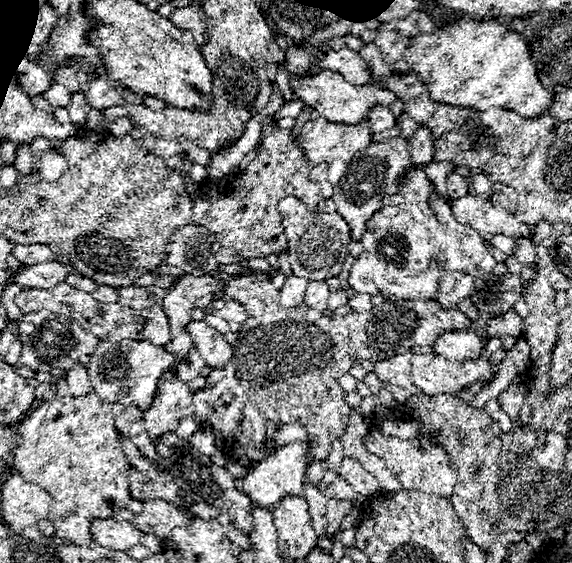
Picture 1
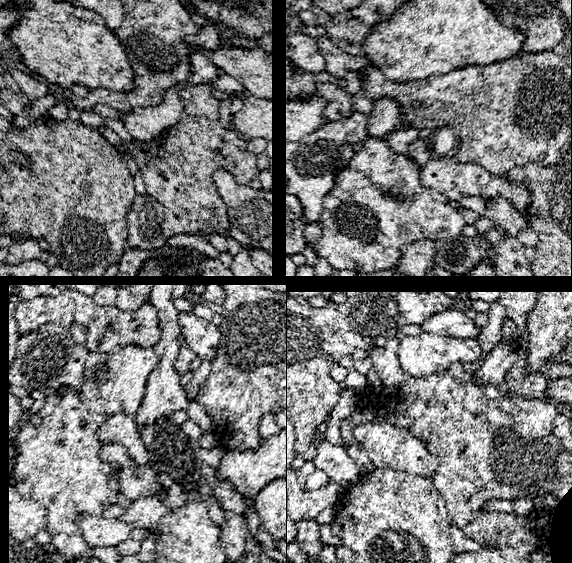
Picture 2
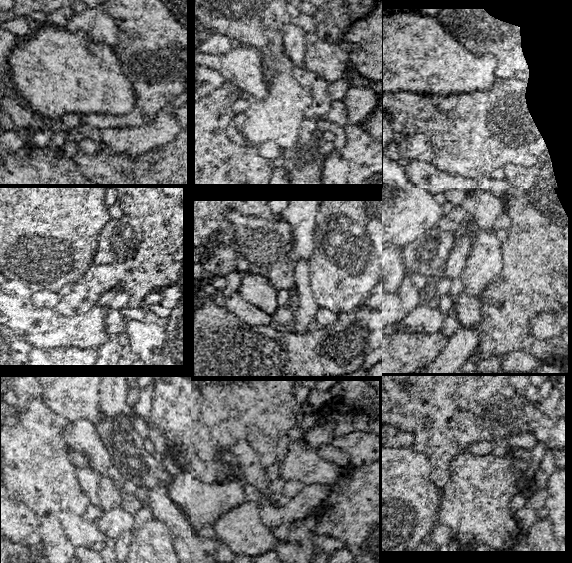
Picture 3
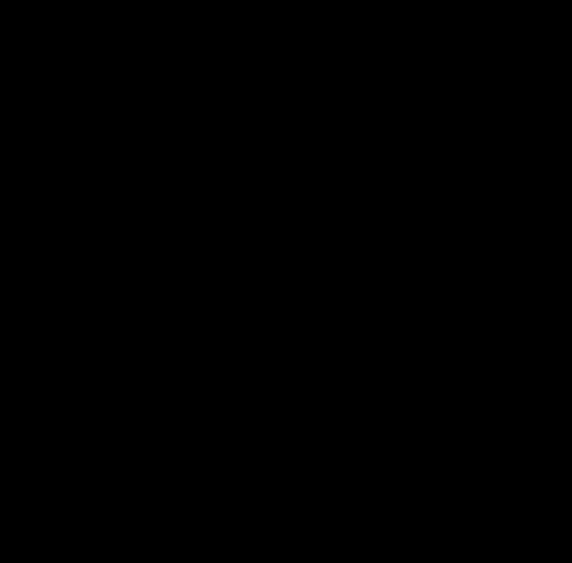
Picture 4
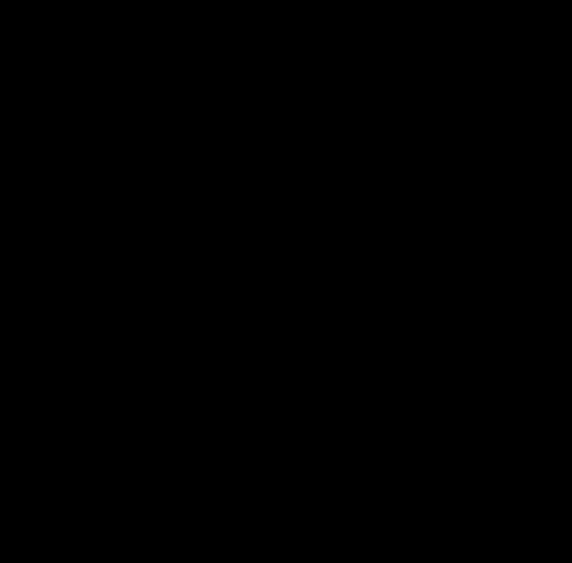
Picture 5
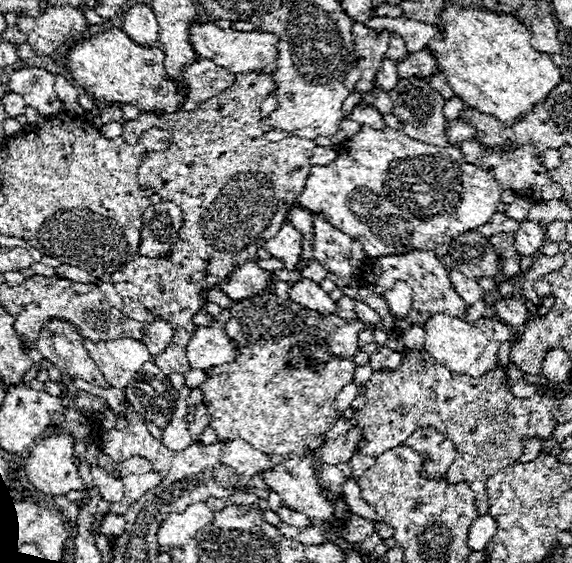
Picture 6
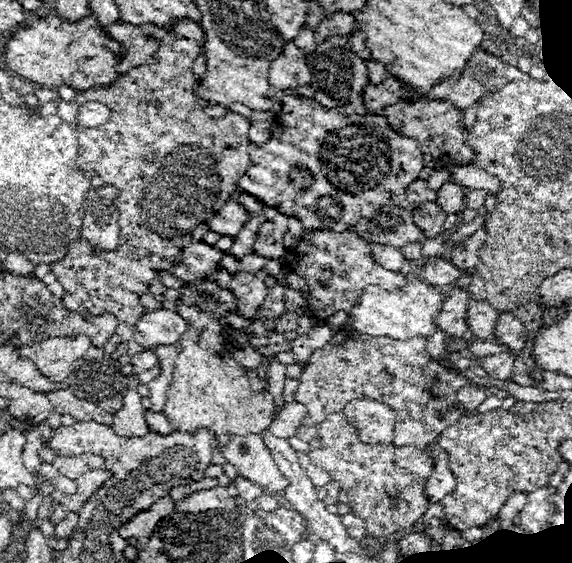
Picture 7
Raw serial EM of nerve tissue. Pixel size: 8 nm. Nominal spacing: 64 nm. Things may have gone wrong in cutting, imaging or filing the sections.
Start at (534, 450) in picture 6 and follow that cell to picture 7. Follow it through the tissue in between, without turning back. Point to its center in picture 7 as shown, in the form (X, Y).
(470, 396)

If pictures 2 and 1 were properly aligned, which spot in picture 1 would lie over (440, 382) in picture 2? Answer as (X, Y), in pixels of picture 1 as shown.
(451, 406)

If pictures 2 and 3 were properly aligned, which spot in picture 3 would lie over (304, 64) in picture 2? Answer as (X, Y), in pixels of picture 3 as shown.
(289, 57)

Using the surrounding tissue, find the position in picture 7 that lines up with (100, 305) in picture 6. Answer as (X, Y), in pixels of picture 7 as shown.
(40, 298)

